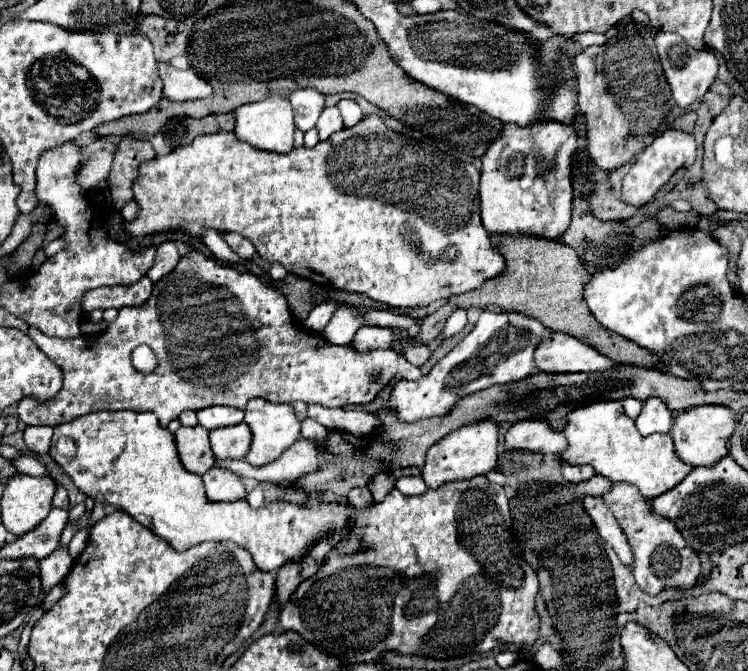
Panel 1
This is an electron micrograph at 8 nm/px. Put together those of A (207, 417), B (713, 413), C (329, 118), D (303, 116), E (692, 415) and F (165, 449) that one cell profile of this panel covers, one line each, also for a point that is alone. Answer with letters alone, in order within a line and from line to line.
A
B E
C
D
F

